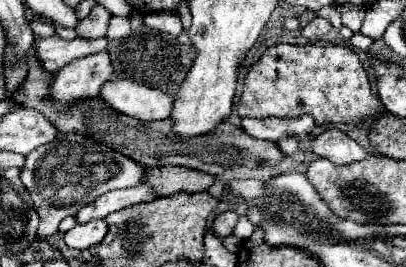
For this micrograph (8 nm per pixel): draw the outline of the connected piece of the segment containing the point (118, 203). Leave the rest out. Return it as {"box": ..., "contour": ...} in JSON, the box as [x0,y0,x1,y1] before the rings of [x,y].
{"box":[77,184,155,224],"contour":[[[137,184],[133,188],[125,188],[125,190],[113,190],[113,192],[107,192],[103,196],[99,196],[95,202],[83,206],[79,212],[77,212],[77,224],[87,224],[91,220],[99,220],[99,218],[105,218],[109,216],[111,212],[117,212],[117,210],[123,210],[127,206],[133,206],[133,204],[139,204],[139,202],[149,202],[149,200],[155,200],[155,192],[149,188],[149,184]]]}

